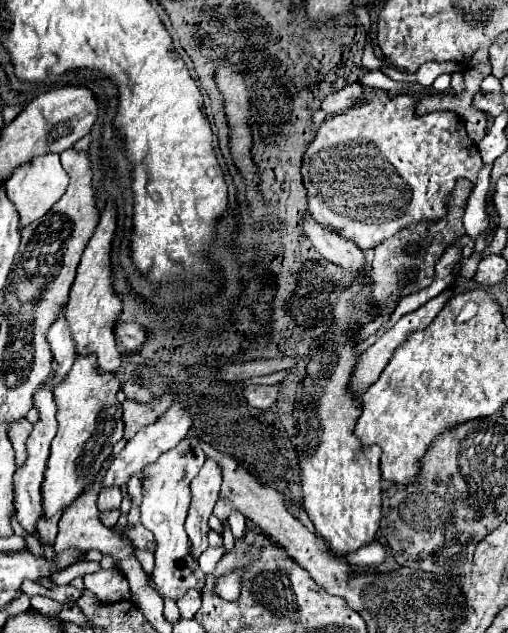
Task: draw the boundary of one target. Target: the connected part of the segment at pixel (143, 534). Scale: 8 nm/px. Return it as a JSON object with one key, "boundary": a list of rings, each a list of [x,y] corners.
{"boundary":[[[139,524],[137,528],[125,528],[125,534],[131,538],[135,548],[151,548],[151,550],[155,550],[155,538],[145,526]]]}

